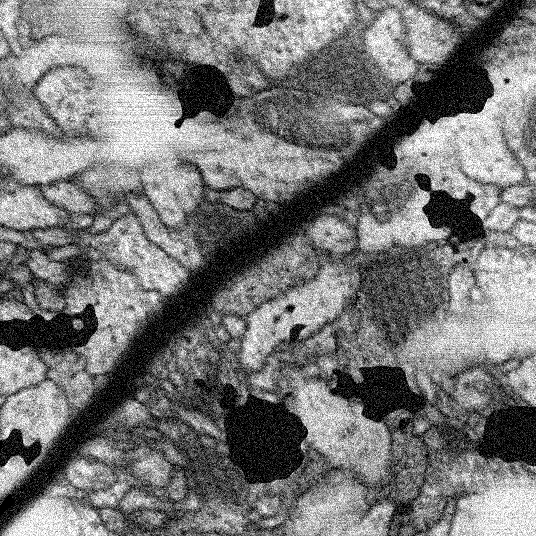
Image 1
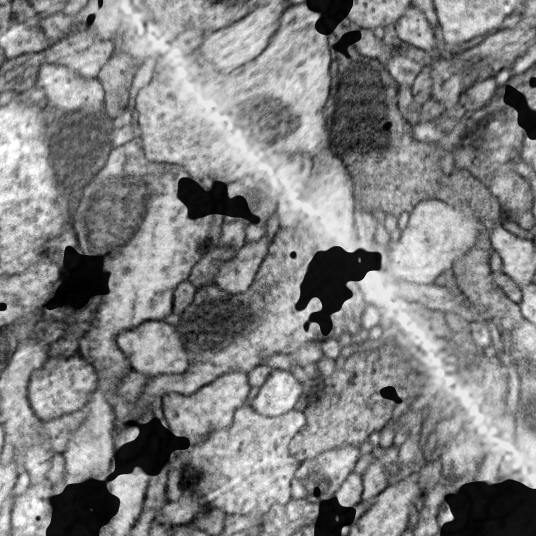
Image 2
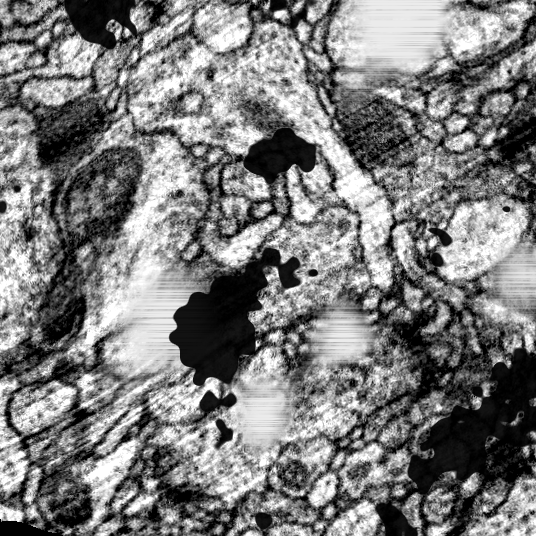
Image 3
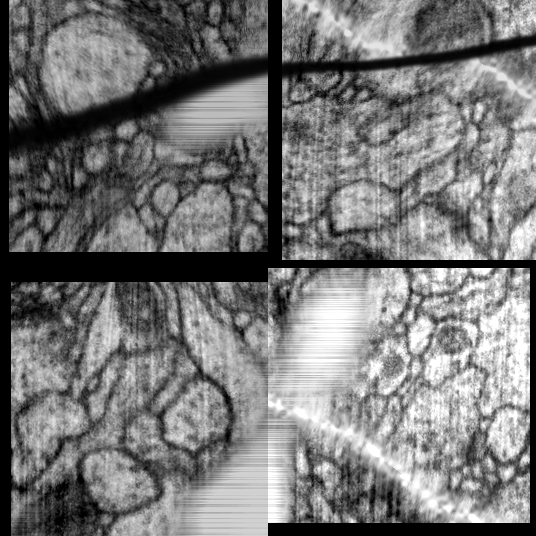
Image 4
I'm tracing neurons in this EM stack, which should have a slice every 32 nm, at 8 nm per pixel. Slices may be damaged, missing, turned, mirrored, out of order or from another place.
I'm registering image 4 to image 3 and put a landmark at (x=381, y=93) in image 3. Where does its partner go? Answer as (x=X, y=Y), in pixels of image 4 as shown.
(x=189, y=158)

